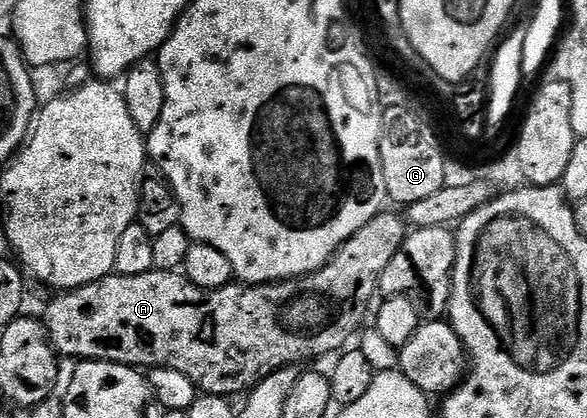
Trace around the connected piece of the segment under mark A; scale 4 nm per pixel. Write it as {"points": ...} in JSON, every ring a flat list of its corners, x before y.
{"points":[[390,211,378,212,372,222,360,226,323,268,291,280,268,284,231,282,223,288,201,288,181,271,155,270,135,276,111,274,79,288,59,291,55,295,58,297,46,308,46,333,50,335,55,352,63,357,175,368,186,372,203,393,227,398,233,397,233,392,245,393,268,374,279,372,290,364,301,365,302,360,337,353,349,345,346,343,350,335,361,326,370,308,370,299,379,291,384,270,394,255,403,251,408,224,399,213,398,217]]}

